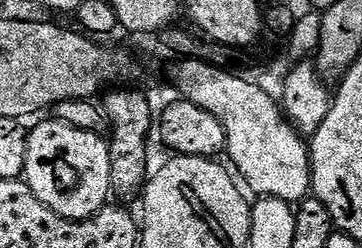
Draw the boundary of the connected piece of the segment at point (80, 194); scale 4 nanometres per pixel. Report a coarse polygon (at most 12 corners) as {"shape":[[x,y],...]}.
{"shape":[[48,117],[23,173],[63,219],[108,206],[110,149]]}

